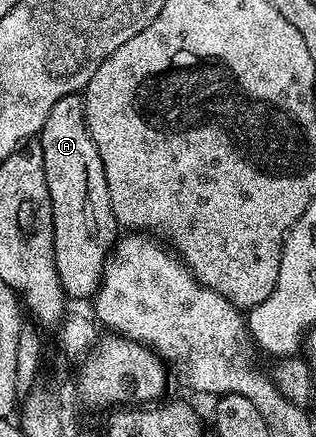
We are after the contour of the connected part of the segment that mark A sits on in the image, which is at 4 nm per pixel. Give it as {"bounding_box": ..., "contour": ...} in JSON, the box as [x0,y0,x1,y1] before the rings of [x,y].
{"bounding_box":[40,94,120,300],"contour":[[[81,94],[60,97],[60,101],[56,101],[56,105],[52,105],[52,113],[48,113],[48,121],[44,121],[40,132],[40,140],[42,139],[40,150],[44,157],[44,173],[48,181],[48,193],[52,197],[56,273],[71,300],[89,300],[98,290],[98,286],[102,283],[102,270],[106,259],[114,250],[114,244],[120,235],[120,228],[114,219],[112,205],[108,197],[108,181],[104,177],[104,165],[100,161],[96,141],[92,141],[92,133],[88,133],[82,100]]]}

